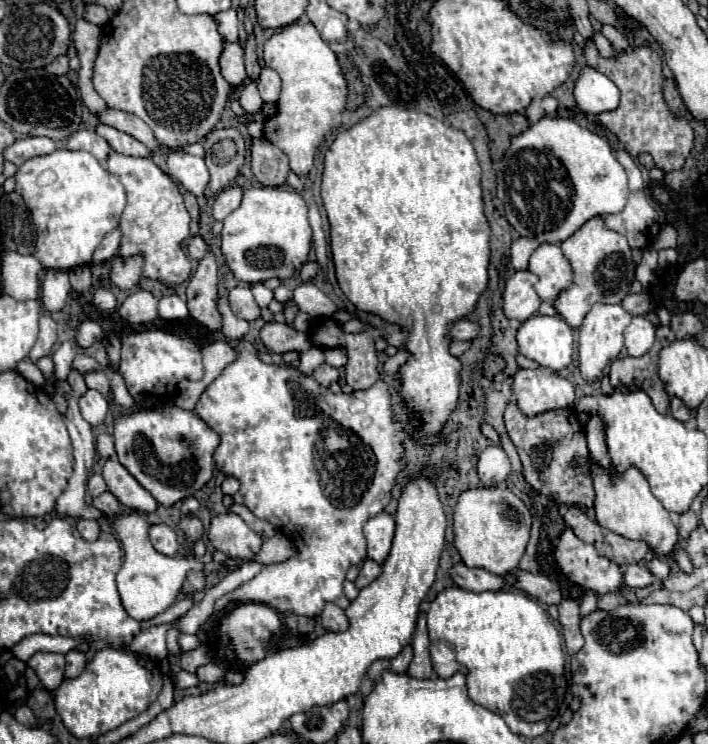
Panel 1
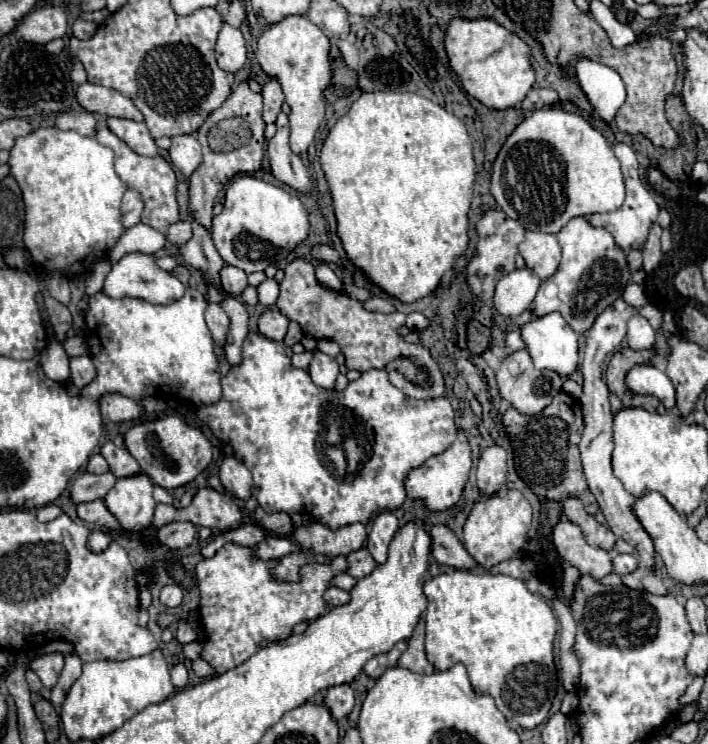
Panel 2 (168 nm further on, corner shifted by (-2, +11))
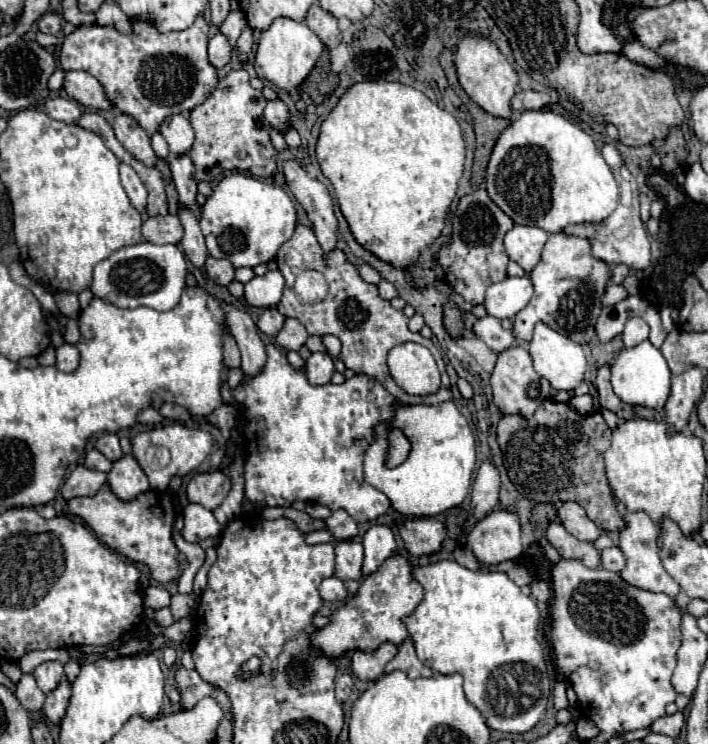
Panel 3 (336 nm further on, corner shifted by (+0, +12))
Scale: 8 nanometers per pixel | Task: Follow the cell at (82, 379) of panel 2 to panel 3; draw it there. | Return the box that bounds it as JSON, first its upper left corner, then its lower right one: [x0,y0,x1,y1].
[56,344,78,372]

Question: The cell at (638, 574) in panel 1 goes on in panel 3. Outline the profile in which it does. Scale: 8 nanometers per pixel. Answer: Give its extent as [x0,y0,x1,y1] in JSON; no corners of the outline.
[600,546,626,572]

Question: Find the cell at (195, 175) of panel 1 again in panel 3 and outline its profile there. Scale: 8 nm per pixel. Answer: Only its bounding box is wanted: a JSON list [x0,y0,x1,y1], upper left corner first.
[160,114,194,156]

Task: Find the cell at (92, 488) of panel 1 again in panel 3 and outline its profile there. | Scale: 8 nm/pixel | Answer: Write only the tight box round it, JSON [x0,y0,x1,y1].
[84,450,112,472]

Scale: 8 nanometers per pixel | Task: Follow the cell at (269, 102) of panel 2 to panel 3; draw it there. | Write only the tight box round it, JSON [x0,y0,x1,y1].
[264,100,290,134]

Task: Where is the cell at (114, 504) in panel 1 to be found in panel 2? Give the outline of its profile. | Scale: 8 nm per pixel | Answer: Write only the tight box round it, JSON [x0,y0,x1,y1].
[72,473,116,503]

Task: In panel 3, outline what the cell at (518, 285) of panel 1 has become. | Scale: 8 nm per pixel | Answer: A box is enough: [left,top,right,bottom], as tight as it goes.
[486,276,532,320]

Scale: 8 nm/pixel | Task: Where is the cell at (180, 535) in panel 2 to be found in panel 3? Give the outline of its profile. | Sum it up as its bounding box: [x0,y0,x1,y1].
[182,504,222,542]

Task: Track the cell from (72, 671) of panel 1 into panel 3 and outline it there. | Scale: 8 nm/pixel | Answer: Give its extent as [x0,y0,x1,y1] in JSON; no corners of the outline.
[42,678,70,724]

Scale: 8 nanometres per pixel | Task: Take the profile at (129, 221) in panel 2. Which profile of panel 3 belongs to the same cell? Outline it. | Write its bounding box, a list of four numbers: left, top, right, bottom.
[120,162,146,212]

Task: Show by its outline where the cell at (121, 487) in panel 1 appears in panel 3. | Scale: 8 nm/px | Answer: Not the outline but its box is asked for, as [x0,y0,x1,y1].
[96,434,122,460]

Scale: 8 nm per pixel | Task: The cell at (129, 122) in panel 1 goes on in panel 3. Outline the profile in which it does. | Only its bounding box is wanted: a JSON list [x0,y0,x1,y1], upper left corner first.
[64,70,112,110]

